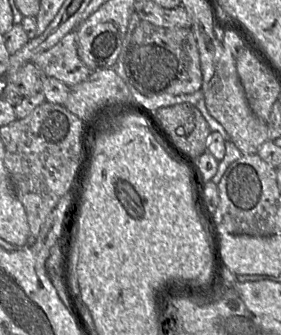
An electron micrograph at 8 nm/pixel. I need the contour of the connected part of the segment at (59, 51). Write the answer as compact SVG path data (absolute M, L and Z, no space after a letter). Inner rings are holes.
M76 32L65 35L52 48L33 58L36 65L47 77L53 77L73 87L86 80L91 71L78 56Z

